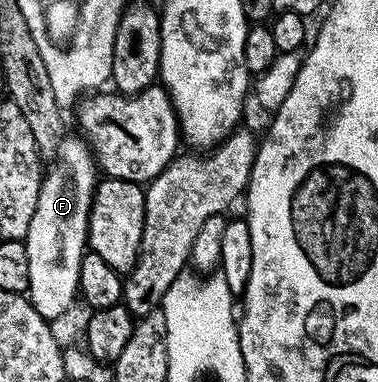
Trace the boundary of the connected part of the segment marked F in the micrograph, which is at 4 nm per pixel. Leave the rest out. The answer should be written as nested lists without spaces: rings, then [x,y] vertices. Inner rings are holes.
[[[66,135],[57,155],[44,169],[39,202],[35,202],[35,214],[31,214],[31,226],[24,239],[29,271],[27,297],[48,322],[67,315],[73,300],[75,304],[78,299],[79,262],[87,251],[89,211],[93,205],[93,189],[98,183],[99,169],[89,145],[80,135]]]

